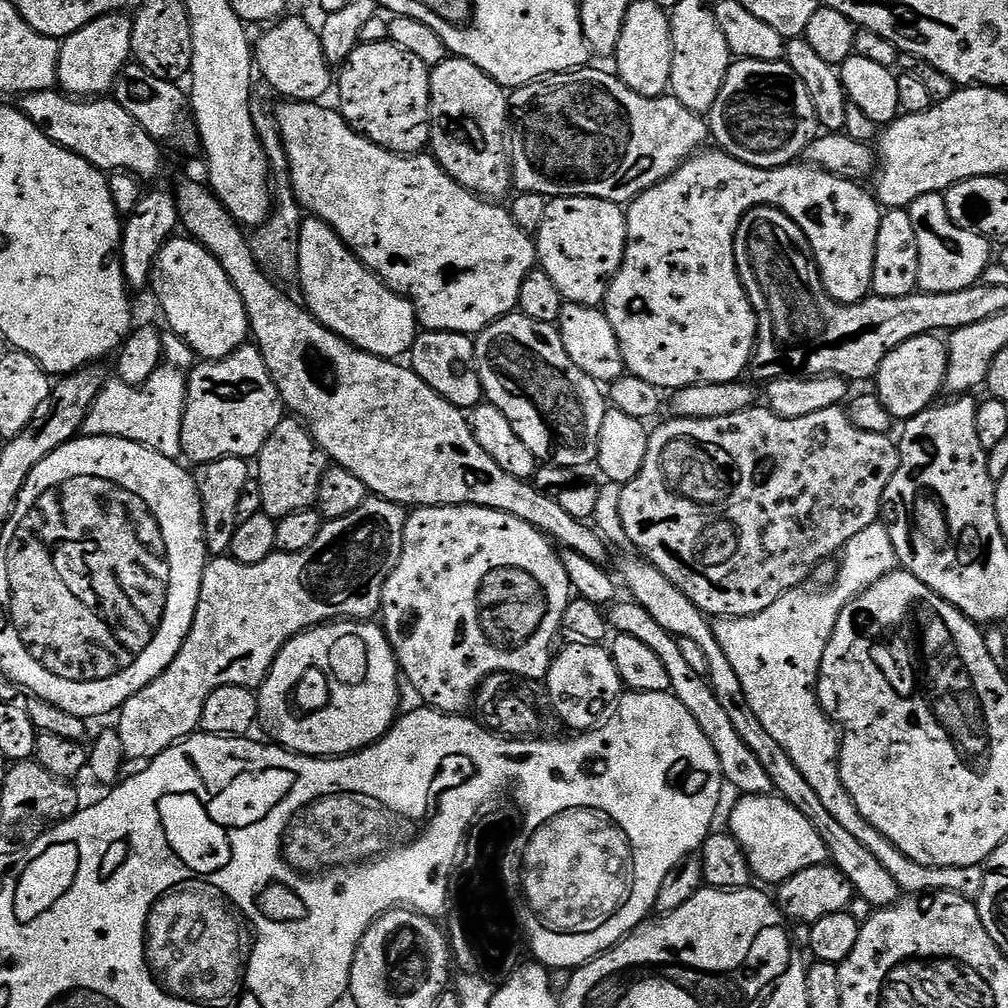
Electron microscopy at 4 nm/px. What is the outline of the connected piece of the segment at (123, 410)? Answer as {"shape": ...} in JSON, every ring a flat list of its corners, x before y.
{"shape":[[161,366,154,374,150,374,145,384,139,386,127,384,119,378,105,379,104,388,98,394,98,398,94,398,84,419,83,435,126,438,166,458,180,460,182,418,187,393,188,381,185,373,168,366]]}

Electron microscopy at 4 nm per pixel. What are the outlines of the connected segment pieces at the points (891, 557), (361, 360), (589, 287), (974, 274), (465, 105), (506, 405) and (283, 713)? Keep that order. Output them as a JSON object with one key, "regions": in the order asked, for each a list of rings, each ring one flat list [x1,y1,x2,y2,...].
{"regions":[[[877,522,866,526,862,534,854,534,854,538,850,538,839,557,836,579,816,590,820,592,807,592,809,589,801,586,782,594,782,598,778,598,774,606,766,606,762,614,716,618,711,621,711,626,718,638,718,646,722,646,722,654,730,658,730,666,734,666,738,682,742,682,750,710,758,714,758,722,762,722,762,726,766,726,767,732,774,737,774,742,790,754,790,762,794,762,802,778,810,782,822,806,826,806,830,815,852,837,858,838,858,842,862,842,862,846,866,846,866,850,870,850,882,866,886,866,896,885,908,894,923,894,931,890,957,892,975,898,979,896,984,881,985,869,981,865,953,868,922,866,906,858,906,854,899,852,890,838,878,834,878,830,874,830,874,826,858,814,858,806,854,806,850,794,846,794,846,786,842,786,840,777,841,733,833,717,822,710,820,697,816,695,822,654,826,654,838,614,842,614,854,597,874,586,886,574,897,571,897,568,896,551,888,525]],[[184,180,174,188,174,195,180,224,188,231,185,233,212,254,222,270,226,270,234,290,238,290,246,306,251,339,260,349,272,380,278,386,285,409,302,421,304,427,312,433,316,445,335,467,350,470,350,474,354,474,354,478,364,483,369,493,379,499,411,506,413,509,473,504,502,510,506,514,514,514,514,518,522,518,522,522,543,532,561,549,582,554,582,558,590,558,590,562,601,566,609,563,609,545,591,523,566,514,566,510,562,510,554,498,539,492,535,483,514,478,514,474,506,474,502,466,497,466,494,458,490,458,490,454,486,454,486,450,474,442,467,415,430,390,430,386,426,386,426,382,422,382,422,378,411,367,404,365,403,368,400,365,403,363,396,360,382,360,374,354,363,352,361,348,352,347,341,336,316,321,303,303,296,301,295,304,279,288,281,285,264,273,265,269,254,258,245,229,236,223,236,219,228,213,226,206,222,206,207,183]],[[554,196,548,200,542,226,534,233,539,271,550,274,569,304,603,305,612,277,620,268,628,235,625,209,593,196]],[[939,192,914,198,906,210,914,225,914,234,918,234,919,291,950,294,954,290,966,290,971,284,981,283,986,266,994,256,992,241,982,238,982,234,962,230,962,226,950,218,950,210,946,210,946,202]],[[446,58,431,69,431,155,454,182,481,198,507,197,513,191,512,161,506,133,510,128,509,93,474,62]],[[513,310,499,320,491,321,487,328,479,329,474,343,476,369,487,403,498,406,498,410,510,418,514,434,518,434,518,438,530,446,537,461,554,468,581,470,587,469,587,464,595,465,598,438,602,434,602,418,606,411,606,396,597,381,570,362,570,354,566,354,566,346,562,346,559,327,556,324,534,322,534,318,526,318,520,311]],[[341,618,335,622,318,624,299,632,276,655,268,677,258,689,259,719,279,747,297,752,299,756,335,758,351,756,372,744,377,744,398,719,402,673,388,635,376,622]]]}

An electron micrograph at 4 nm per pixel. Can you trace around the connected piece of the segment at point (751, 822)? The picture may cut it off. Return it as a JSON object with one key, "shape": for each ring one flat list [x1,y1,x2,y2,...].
{"shape":[[775,794,741,795,739,799,732,808,727,827,738,846,742,846,742,854,746,854,746,862,757,881,765,880,771,886,779,886,810,866,829,863,826,842,818,838,818,830,814,830,814,826,810,826,790,802]]}

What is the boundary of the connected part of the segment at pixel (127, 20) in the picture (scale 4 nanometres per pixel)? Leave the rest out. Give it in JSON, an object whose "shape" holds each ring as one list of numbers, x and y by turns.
{"shape":[[111,12,63,37,56,79,59,87,73,98,100,98,111,93,120,73,132,56,132,16]]}

